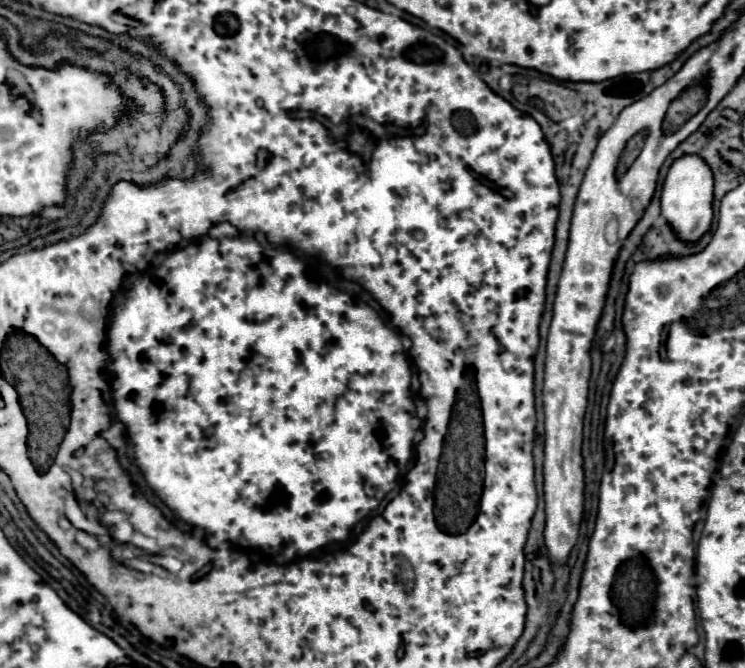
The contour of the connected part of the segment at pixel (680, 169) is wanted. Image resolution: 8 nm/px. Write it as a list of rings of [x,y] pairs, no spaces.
[[[683,155],[669,167],[663,193],[661,193],[661,217],[673,227],[675,235],[683,241],[695,243],[709,227],[713,219],[713,177],[709,165],[699,155]]]

